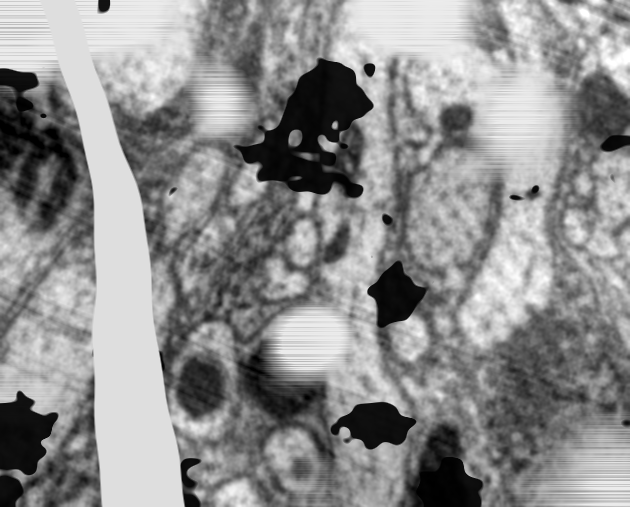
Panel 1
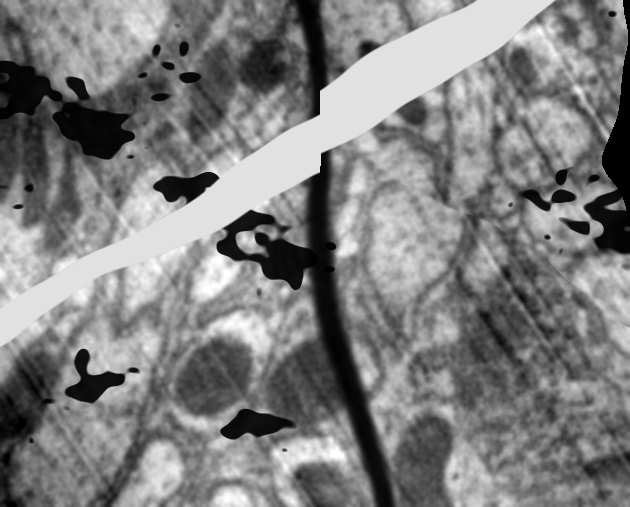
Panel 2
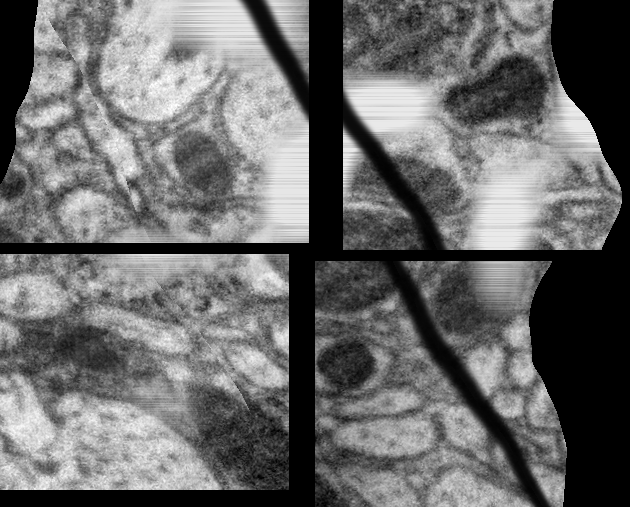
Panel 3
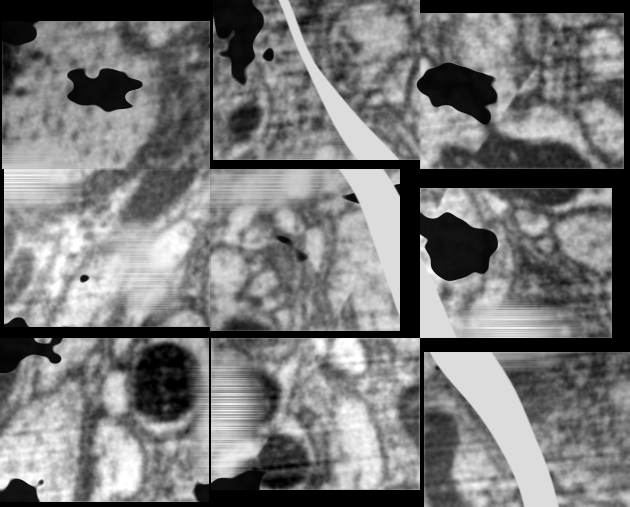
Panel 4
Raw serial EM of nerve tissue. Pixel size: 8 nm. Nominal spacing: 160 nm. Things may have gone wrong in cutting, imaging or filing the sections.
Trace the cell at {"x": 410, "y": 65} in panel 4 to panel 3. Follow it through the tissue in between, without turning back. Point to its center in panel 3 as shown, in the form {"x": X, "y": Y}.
{"x": 74, "y": 139}

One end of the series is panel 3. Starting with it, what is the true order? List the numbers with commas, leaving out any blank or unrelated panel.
3, 4, 2, 1

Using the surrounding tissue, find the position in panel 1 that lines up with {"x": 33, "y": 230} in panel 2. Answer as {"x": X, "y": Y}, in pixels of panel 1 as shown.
{"x": 3, "y": 251}

